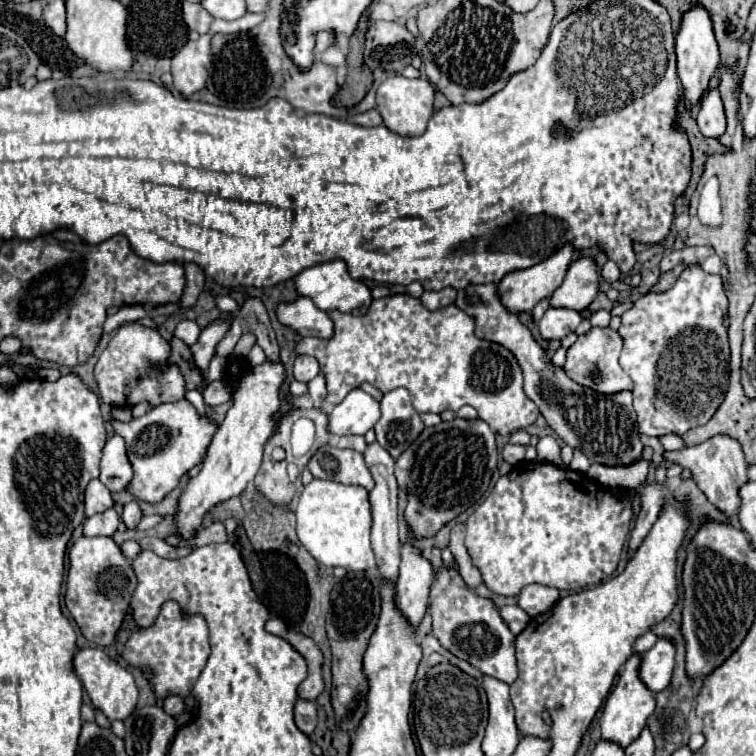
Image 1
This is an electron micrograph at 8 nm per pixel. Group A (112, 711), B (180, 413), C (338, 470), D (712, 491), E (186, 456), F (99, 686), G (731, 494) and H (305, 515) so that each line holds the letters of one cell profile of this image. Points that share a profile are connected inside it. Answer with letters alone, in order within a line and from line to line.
A F
B E
C
D G
H

